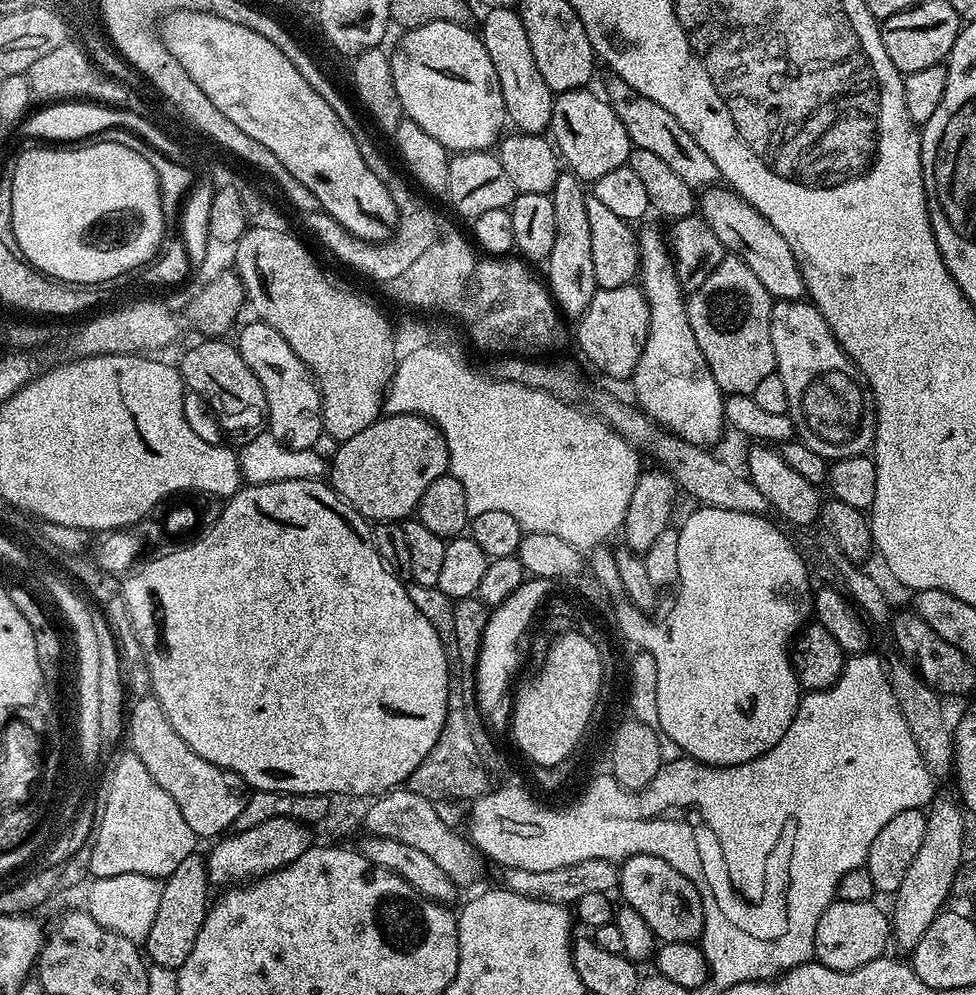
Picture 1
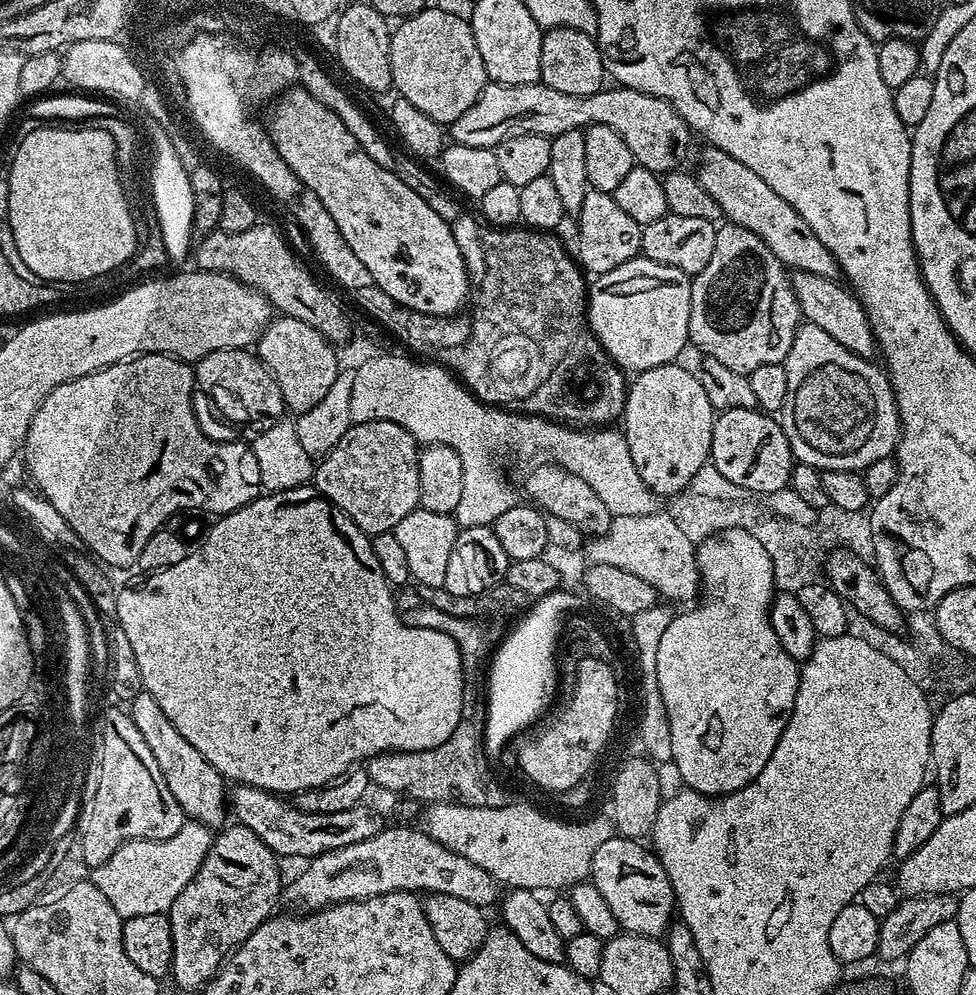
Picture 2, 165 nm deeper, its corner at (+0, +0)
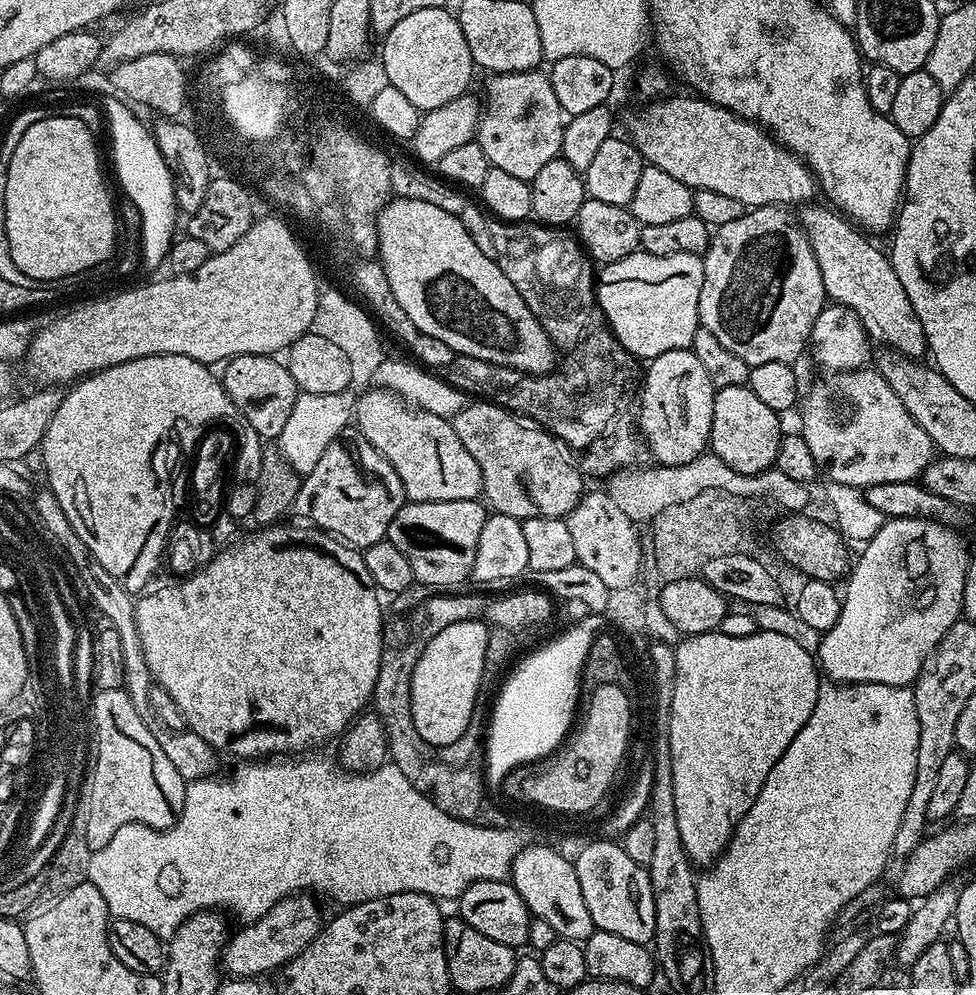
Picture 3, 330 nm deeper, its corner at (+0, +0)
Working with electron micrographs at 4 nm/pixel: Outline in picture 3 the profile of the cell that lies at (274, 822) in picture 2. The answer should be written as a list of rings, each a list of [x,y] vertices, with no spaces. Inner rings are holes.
[[[62,506],[56,507],[56,520],[39,520],[38,524],[44,532],[49,532],[52,535],[53,542],[68,555],[68,560],[76,567],[76,572],[80,575],[80,580],[84,583],[84,588],[88,591],[88,596],[92,599],[93,606],[108,619],[105,621],[107,621],[110,627],[118,630],[118,639],[122,642],[124,693],[130,698],[134,710],[138,710],[138,718],[142,718],[142,722],[146,722],[146,730],[150,730],[150,734],[154,734],[154,738],[158,741],[158,746],[162,746],[166,758],[170,758],[170,763],[174,765],[174,770],[178,770],[178,774],[182,774],[182,778],[186,782],[215,777],[217,775],[216,766],[218,764],[216,749],[211,748],[202,737],[190,730],[177,730],[166,727],[156,717],[154,710],[150,706],[150,690],[154,686],[154,681],[150,674],[150,668],[146,666],[146,656],[142,654],[142,644],[136,630],[136,605],[133,593],[127,592],[120,584],[120,581],[115,580],[88,553],[88,548],[82,542],[82,538],[78,538],[74,526],[70,526],[70,518],[66,518]]]

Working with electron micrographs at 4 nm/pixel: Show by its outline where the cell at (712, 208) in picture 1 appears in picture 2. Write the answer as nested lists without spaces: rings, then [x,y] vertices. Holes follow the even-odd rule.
[[[793,271],[790,279],[798,298],[801,317],[807,323],[826,330],[826,334],[830,334],[834,342],[842,342],[846,350],[858,354],[863,360],[872,360],[877,355],[878,341],[872,333],[872,323],[868,321],[868,312],[857,299],[855,291],[849,290],[843,283],[840,285],[839,279],[809,272]]]

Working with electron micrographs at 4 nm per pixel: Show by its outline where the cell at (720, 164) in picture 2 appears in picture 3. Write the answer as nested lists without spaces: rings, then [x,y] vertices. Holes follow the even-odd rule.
[[[816,202],[805,203],[799,209],[798,223],[808,235],[814,250],[814,258],[818,260],[825,297],[833,305],[849,308],[862,322],[869,341],[876,343],[877,340],[880,346],[894,352],[901,352],[903,356],[923,357],[928,352],[926,334],[922,330],[922,322],[918,322],[918,314],[914,314],[914,306],[910,306],[910,298],[906,298],[906,290],[902,287],[902,282],[898,282],[898,274],[894,270],[891,259],[885,253],[883,256],[868,241],[871,239],[861,229],[853,226],[841,213],[831,207],[819,208]]]

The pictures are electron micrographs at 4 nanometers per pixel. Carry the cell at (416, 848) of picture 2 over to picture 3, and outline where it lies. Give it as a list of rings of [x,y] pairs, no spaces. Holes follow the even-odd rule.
[[[312,894],[287,896],[270,906],[262,918],[235,929],[220,953],[220,968],[232,978],[260,978],[263,972],[274,972],[291,962],[320,933],[322,919],[315,899]]]

